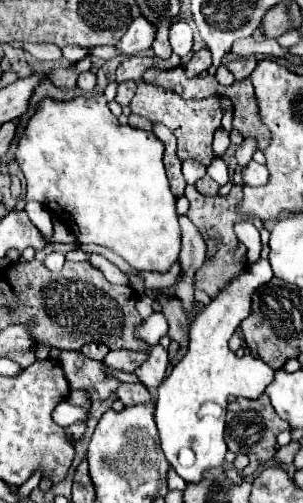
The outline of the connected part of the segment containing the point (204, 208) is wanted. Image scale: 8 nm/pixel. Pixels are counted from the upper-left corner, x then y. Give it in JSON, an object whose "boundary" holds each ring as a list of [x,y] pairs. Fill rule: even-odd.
{"boundary":[[[187,185],[185,189],[185,197],[189,199],[191,207],[189,207],[189,219],[197,225],[199,233],[203,235],[205,243],[207,243],[207,259],[205,259],[205,265],[195,273],[195,285],[199,289],[203,289],[211,299],[217,297],[239,273],[243,273],[243,269],[247,267],[247,247],[237,239],[233,227],[237,221],[243,221],[247,217],[241,217],[235,207],[237,207],[237,201],[241,201],[241,187],[233,185],[231,193],[221,197],[203,197],[195,185]]]}

